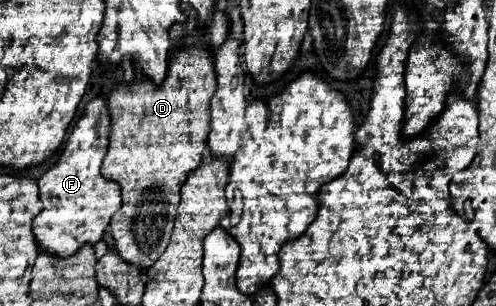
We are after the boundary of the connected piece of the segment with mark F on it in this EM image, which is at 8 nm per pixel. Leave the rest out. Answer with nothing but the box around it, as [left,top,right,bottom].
[34,96,120,256]

